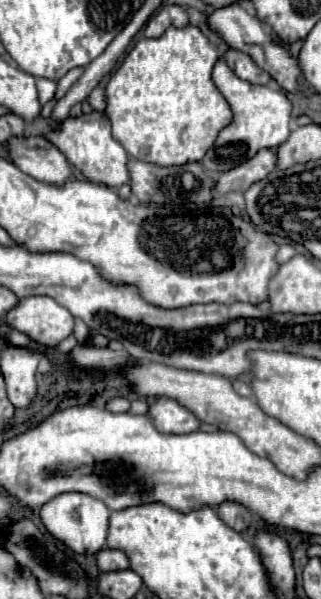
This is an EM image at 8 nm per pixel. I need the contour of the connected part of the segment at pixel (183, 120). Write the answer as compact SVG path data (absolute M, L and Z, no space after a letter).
M186 25L182 29L168 27L162 37L140 39L134 45L106 85L106 115L112 123L112 135L130 157L164 167L202 161L204 153L212 149L218 133L228 127L234 117L228 101L212 81L212 69L218 59L218 51L196 25Z

